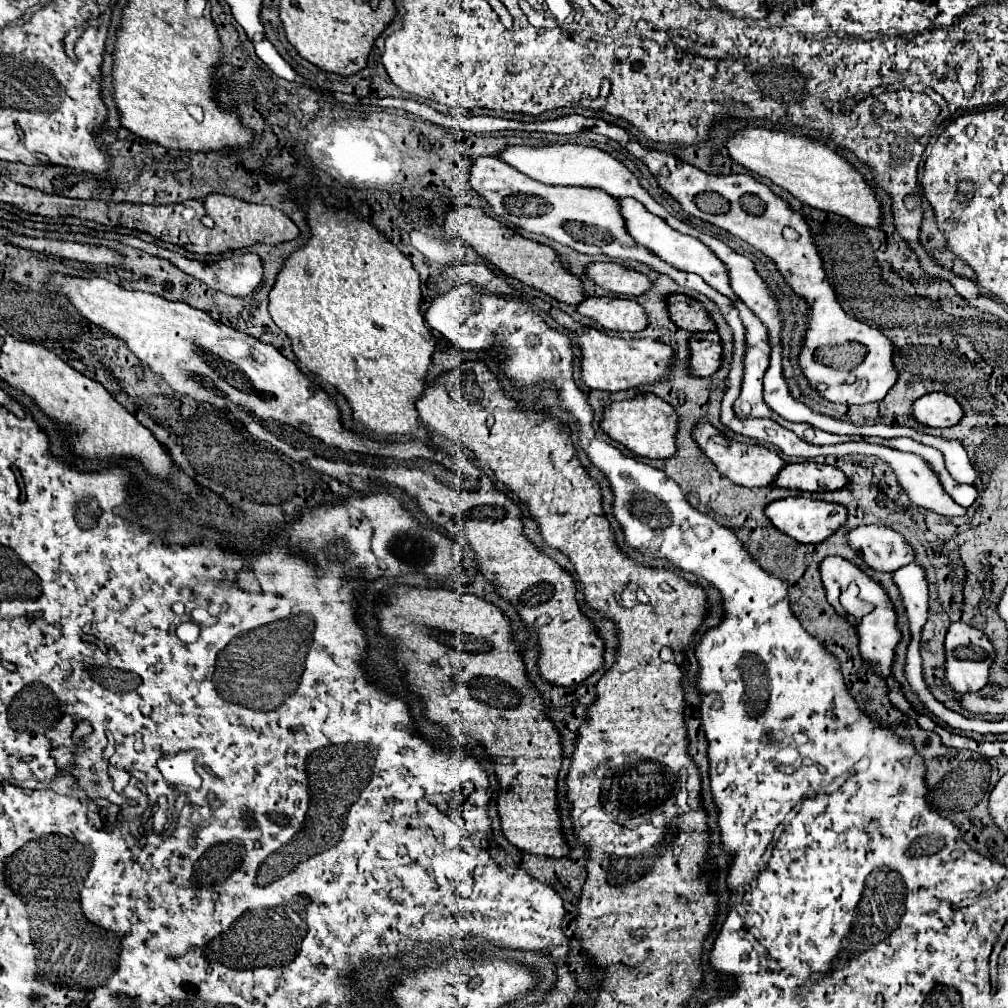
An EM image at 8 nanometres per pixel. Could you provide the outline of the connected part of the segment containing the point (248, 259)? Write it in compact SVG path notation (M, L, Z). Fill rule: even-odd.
M146 244L146 248L148 248L148 252L152 256L160 256L160 258L170 260L174 266L184 270L184 274L188 274L188 276L204 282L208 288L224 292L228 296L248 296L248 294L252 294L256 290L256 286L262 280L262 260L252 252L236 254L232 258L222 258L222 260L216 260L216 262L196 262L196 260L188 260L188 258L176 254L176 252L168 252L164 248L158 248L154 244Z

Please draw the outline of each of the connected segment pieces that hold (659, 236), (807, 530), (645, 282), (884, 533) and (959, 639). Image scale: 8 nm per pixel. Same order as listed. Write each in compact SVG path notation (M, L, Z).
M624 198L620 200L620 206L622 206L622 214L624 214L624 222L628 226L628 232L632 234L632 238L636 238L636 242L640 242L640 246L652 250L654 254L658 254L660 258L664 258L666 262L670 262L672 266L676 266L678 270L684 270L684 272L694 272L698 276L704 278L704 282L708 286L712 286L714 290L722 292L724 296L732 298L736 296L734 290L730 288L730 276L728 276L728 268L724 262L720 262L712 250L708 250L706 244L702 244L698 238L694 236L686 236L686 234L680 234L676 230L672 230L660 216L654 216L652 212L644 210L644 206L634 200L634 198Z
M794 496L794 498L784 498L768 504L766 514L770 522L784 534L792 536L798 542L804 544L818 544L830 538L840 526L846 524L848 520L848 510L842 504L834 502L822 502L822 500L812 500L810 496Z
M596 262L590 264L586 274L602 288L620 294L620 296L640 296L652 288L652 280L636 272L632 268L626 268L624 264L618 262Z
M860 526L848 536L852 550L880 572L894 572L914 560L914 548L908 540L886 526Z
M964 622L950 624L946 634L946 680L956 692L966 694L966 692L982 690L988 684L988 674L994 658L996 658L996 650L988 634Z

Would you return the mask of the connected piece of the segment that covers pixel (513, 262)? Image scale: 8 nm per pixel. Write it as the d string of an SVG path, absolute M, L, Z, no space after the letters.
M472 206L454 208L448 214L448 222L444 224L442 232L444 232L444 238L448 238L448 240L454 240L454 238L460 236L480 256L484 256L494 266L498 266L506 276L516 278L516 280L520 280L520 282L524 282L528 286L534 286L534 288L550 294L558 302L566 302L570 306L578 306L586 298L580 278L576 278L568 270L568 266L562 264L560 254L552 246L538 244L534 240L526 240L524 236L512 232L508 226L504 226L498 220L490 218L488 214L484 214L482 208L472 208Z

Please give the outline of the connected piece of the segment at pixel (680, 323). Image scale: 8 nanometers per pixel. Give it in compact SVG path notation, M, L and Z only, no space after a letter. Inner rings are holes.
M684 294L668 296L668 310L670 310L670 318L682 330L688 330L688 332L716 330L716 322L708 316L706 308L690 296L684 296Z

